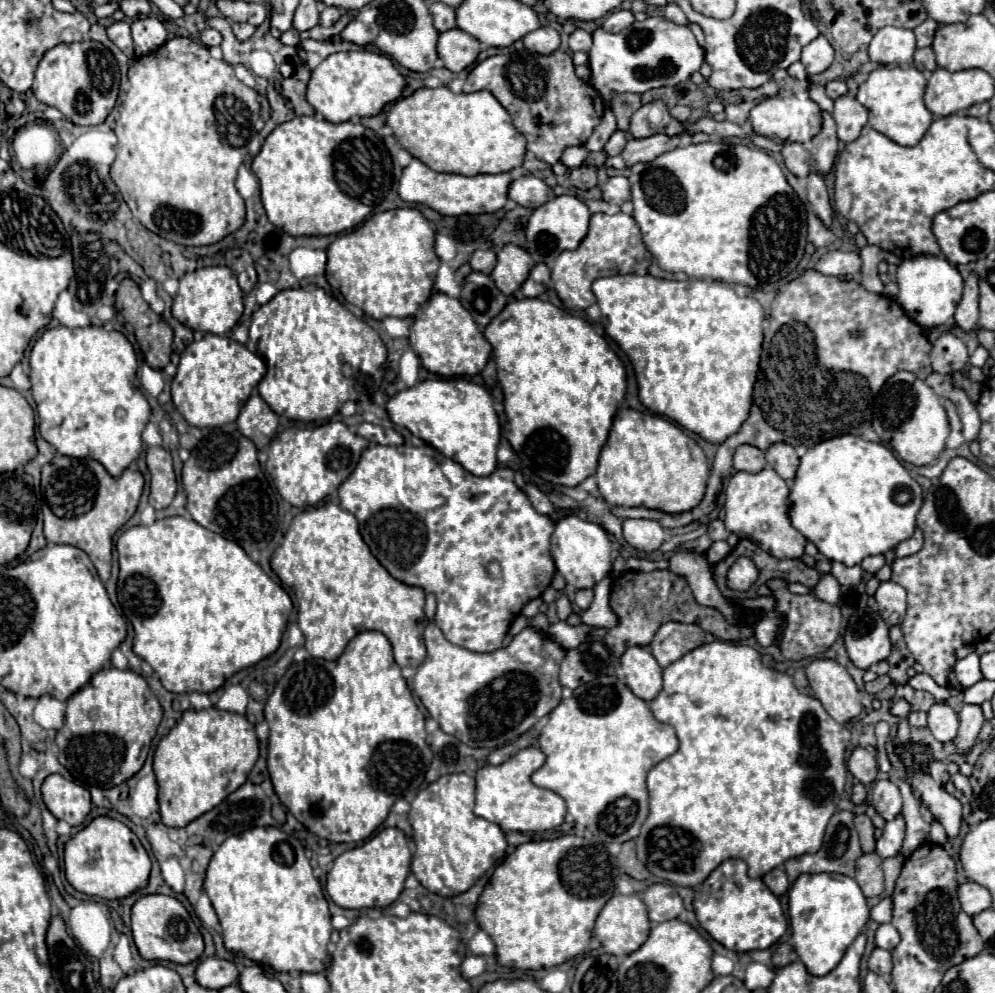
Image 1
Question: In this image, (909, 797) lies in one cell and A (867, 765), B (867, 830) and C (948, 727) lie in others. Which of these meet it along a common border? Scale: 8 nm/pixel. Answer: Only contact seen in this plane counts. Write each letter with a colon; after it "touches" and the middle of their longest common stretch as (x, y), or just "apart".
A: apart
B: apart
C: apart

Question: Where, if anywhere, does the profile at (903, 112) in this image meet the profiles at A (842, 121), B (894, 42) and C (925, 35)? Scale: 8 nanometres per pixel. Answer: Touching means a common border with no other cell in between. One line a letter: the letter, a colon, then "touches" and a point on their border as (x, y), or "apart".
A: touches (865, 107)
B: touches (894, 65)
C: apart

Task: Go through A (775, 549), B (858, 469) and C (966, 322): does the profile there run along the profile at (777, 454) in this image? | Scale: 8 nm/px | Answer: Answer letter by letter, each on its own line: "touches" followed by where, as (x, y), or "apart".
A: touches (778, 474)
B: touches (796, 469)
C: apart

